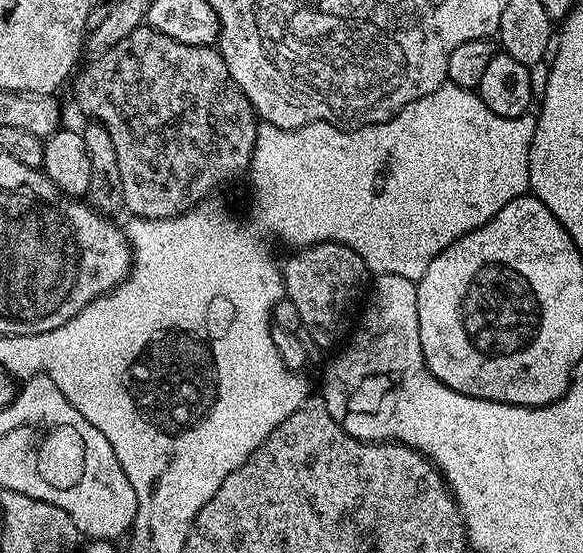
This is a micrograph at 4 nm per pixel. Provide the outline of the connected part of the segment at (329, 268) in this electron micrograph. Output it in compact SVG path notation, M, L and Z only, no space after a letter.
M313 243L289 254L293 255L280 264L281 280L285 282L284 298L295 304L301 326L311 333L315 345L322 349L336 348L342 342L340 339L354 330L371 283L369 267L355 249L342 243Z

